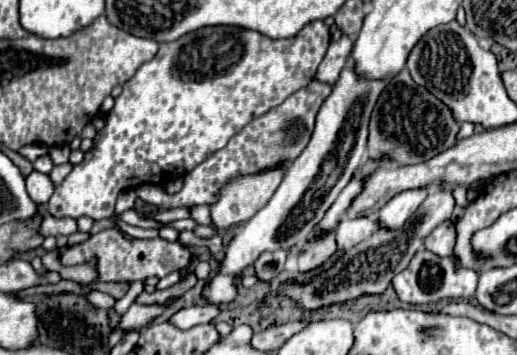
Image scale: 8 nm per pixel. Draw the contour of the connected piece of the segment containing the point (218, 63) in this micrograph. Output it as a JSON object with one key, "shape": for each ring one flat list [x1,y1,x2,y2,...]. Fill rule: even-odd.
{"shape":[[314,20,314,22,310,22,310,24,306,24,306,26,304,26,304,28,302,28,302,30,300,30,300,32,298,32,298,34,296,34,294,38,286,38,286,40,272,40,272,38,268,38,268,36,264,36,264,34,260,34,260,32,254,32,254,30,244,30,244,28,238,28,238,40,242,42,242,56,238,56,238,54,234,54,234,50,236,50,236,52,240,50,240,48,238,48,238,40,234,40,234,38,236,38,236,34,224,34,224,28,228,28,228,26,218,26,218,28,220,28,220,34,218,34,218,36,216,36,216,26,206,26,206,28,200,28,200,30,194,30,194,32,188,32,188,34,184,34,184,36,182,36,180,40,174,40,174,42,170,42,170,43,165,42,165,43,159,44,158,54,156,54,156,56,154,56,154,58,152,58,150,62,146,62,142,64,142,66,140,66,140,70,136,72,136,76,134,76,134,78,130,78,130,80,128,80,128,82,126,82,126,84,122,86,122,94,120,94,120,96,116,98,116,102,114,102,114,108,112,108,112,110,108,112,108,116,106,116,106,124,104,124,104,128,102,128,102,130,98,130,98,134,96,134,96,138,94,138,94,144,92,144,92,148,90,148,90,150,88,150,88,152,84,154,84,160,82,160,82,162,80,162,78,166,74,166,74,170,72,170,72,172,70,172,70,174,68,174,68,176,64,178,64,182,62,182,60,186,56,186,56,188,54,188,54,194,52,194,52,198,50,198,50,202,48,202,48,210,50,210,50,214,52,214,52,216,56,216,56,218,62,218,62,216,72,216,72,218,78,218,78,216,90,216,92,220,102,220,102,218,110,218,110,216,114,214,114,204,116,204,116,196,118,196,118,194,120,194,120,192,122,192,124,188,128,190,128,188,134,188,134,186,138,186,138,182,140,182,138,178,142,178,142,184,158,184,158,186,160,186,160,184,166,184,166,182,170,182,170,180,174,180,174,178,178,178,178,170,180,170,180,176,184,176,186,172,190,172,192,168,196,168,196,166,198,166,198,164,200,164,202,160,206,160,206,156,210,156,212,152,216,152,216,150,220,150,220,148,224,148,224,146,226,146,226,142,228,142,228,140,230,140,230,138,232,138,234,134,238,134,238,132,240,132,240,130,242,130,242,128,244,128,244,126,246,126,248,122,252,122,254,118,258,118,258,116,262,116,262,114,266,114,268,110,272,110,272,108,276,108,278,104,282,104,282,102,284,102,284,100,286,100,286,98,288,98,290,94,294,94,296,90,300,90,300,88,304,88,304,86,308,86,308,84,310,84,310,82,314,80,314,74,316,74,316,68,318,68,318,64,320,64,320,60,324,58,324,54,326,54,326,50,328,50,328,44,330,44,330,30,328,30,328,26,326,26,326,24,322,22,322,20],[216,38,226,38,226,40,228,40,226,44,230,44,230,46,232,46,234,50,232,50,232,48,228,50,226,46,216,46],[178,62,180,62,180,68,182,68,182,70,186,70,186,72,188,72,188,70,194,70,196,74,194,74,194,72,192,72,192,74,180,74,180,70,178,70,178,66,176,66]]}

